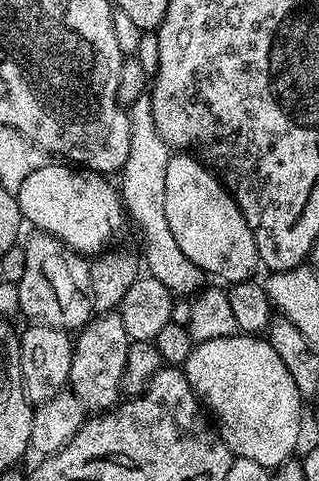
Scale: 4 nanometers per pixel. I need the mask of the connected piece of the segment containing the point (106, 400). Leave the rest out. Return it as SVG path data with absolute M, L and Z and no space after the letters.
M118 311L100 312L78 330L71 351L69 389L83 404L84 410L111 411L120 404L123 372L131 343L131 336L125 331L125 323L121 323Z

